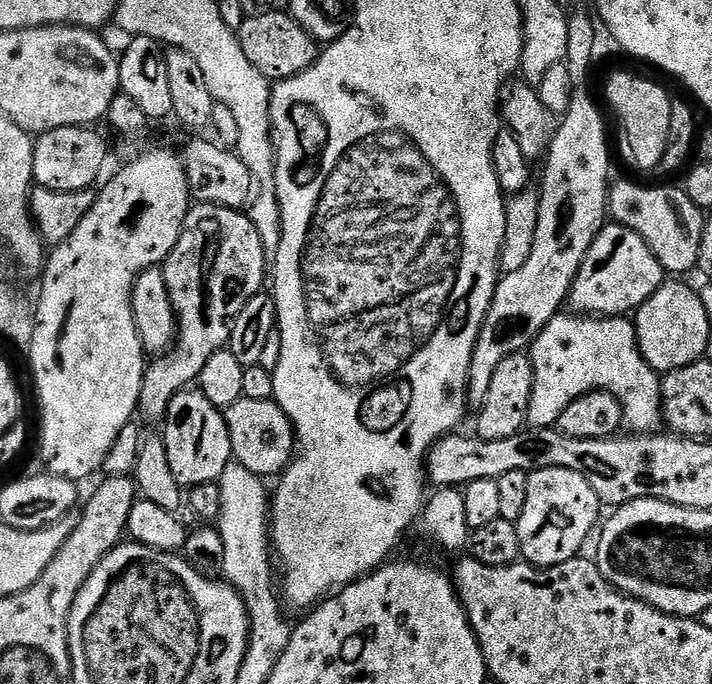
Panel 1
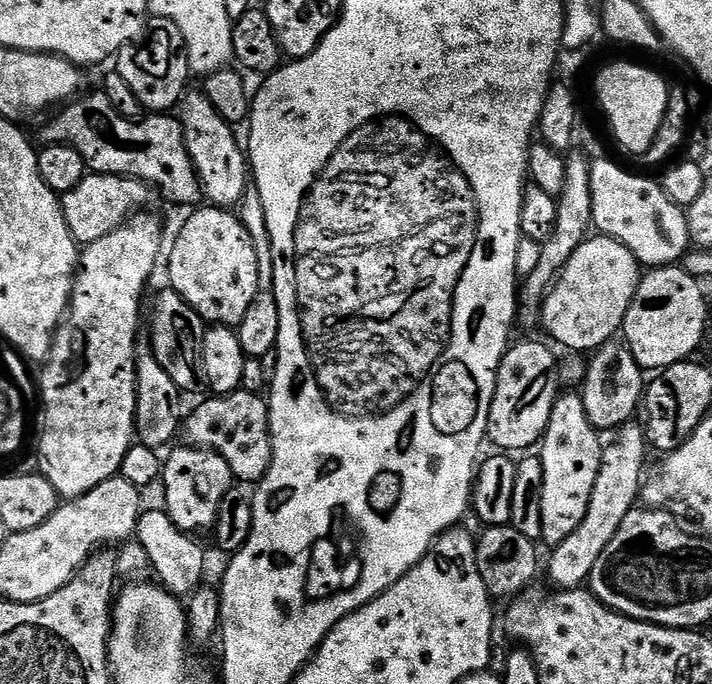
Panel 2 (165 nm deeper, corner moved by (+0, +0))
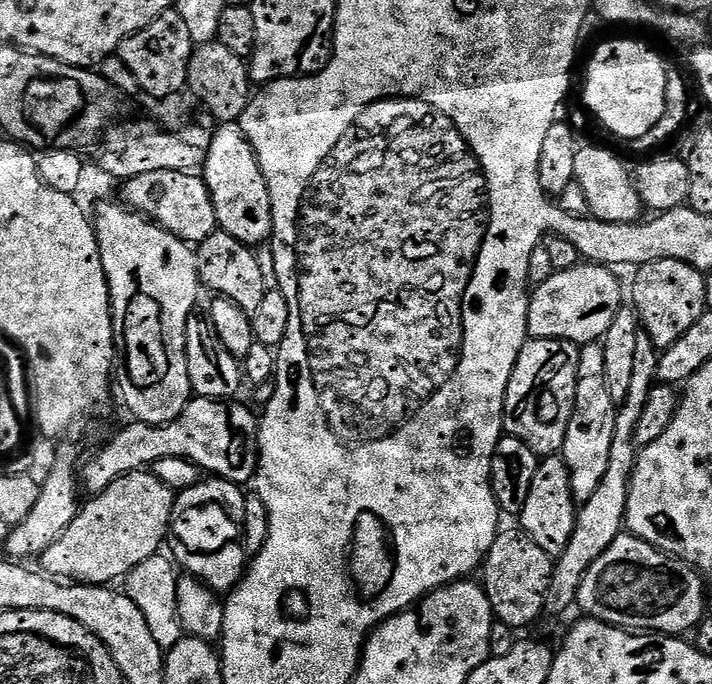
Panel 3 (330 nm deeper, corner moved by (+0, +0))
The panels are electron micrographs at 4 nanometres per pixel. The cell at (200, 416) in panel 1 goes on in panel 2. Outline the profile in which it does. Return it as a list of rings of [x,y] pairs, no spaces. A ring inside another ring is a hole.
[[[195,446],[173,447],[163,461],[163,511],[183,532],[197,534],[203,528],[215,529],[220,519],[220,504],[234,487],[230,466],[216,452]],[[176,448],[176,449],[175,449]],[[173,451],[173,452],[172,452]],[[172,452],[172,453],[171,453]]]

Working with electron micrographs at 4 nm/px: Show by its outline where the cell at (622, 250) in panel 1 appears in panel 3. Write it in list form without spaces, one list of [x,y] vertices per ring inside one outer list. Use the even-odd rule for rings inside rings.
[[[579,262],[572,269],[553,271],[546,282],[535,285],[528,302],[528,334],[534,340],[568,340],[571,344],[583,346],[603,341],[614,314],[622,306],[620,300],[620,280],[613,269],[602,264]]]

